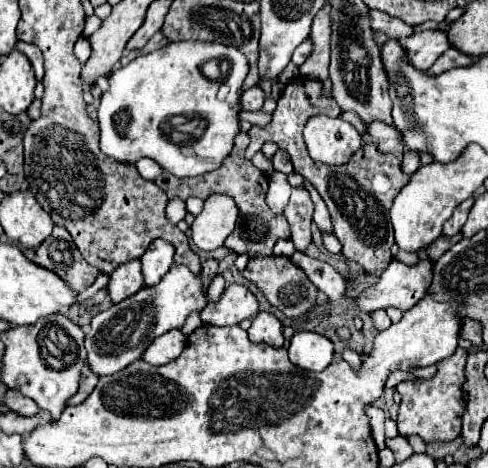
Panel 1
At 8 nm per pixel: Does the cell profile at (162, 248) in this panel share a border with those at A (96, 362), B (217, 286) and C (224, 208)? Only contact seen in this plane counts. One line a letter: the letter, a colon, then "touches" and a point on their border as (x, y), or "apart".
A: touches (160, 279)
B: apart
C: apart

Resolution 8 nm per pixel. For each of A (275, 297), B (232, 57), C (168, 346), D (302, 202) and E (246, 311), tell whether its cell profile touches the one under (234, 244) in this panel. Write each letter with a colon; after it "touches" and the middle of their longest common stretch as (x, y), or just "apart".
A: touches (261, 257)
B: touches (205, 172)
C: apart
D: touches (288, 225)
E: apart

